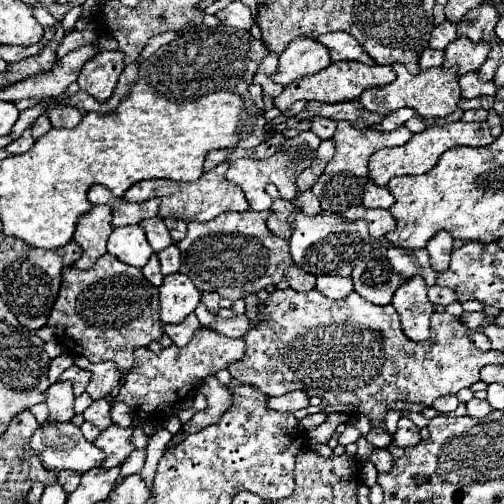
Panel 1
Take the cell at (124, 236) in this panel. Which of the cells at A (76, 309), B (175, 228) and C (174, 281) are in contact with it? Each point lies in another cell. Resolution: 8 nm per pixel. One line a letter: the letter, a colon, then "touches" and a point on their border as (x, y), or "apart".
A: touches (123, 261)
B: apart
C: apart

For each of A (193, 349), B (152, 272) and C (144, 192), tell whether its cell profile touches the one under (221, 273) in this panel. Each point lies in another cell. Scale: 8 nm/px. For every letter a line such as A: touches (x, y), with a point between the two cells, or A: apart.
A: apart
B: apart
C: touches (218, 216)

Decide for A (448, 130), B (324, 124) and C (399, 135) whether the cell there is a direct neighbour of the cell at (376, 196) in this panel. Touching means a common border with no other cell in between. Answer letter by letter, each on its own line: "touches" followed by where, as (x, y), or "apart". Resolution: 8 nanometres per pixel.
A: touches (376, 184)
B: apart
C: touches (363, 191)

